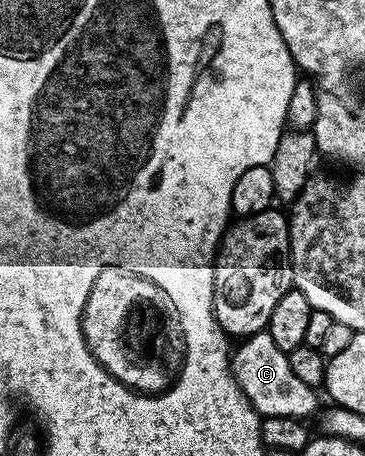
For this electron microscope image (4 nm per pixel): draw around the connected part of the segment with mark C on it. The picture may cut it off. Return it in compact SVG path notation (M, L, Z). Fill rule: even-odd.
M265 331L254 333L252 337L242 338L236 345L239 346L236 349L234 346L231 353L231 374L237 387L241 387L245 399L249 399L249 403L257 410L260 418L285 415L308 419L307 417L316 416L320 408L320 394L316 390L305 387L305 383L301 383L301 379L293 375L289 367L288 353L281 351L281 347L273 343L273 335Z

